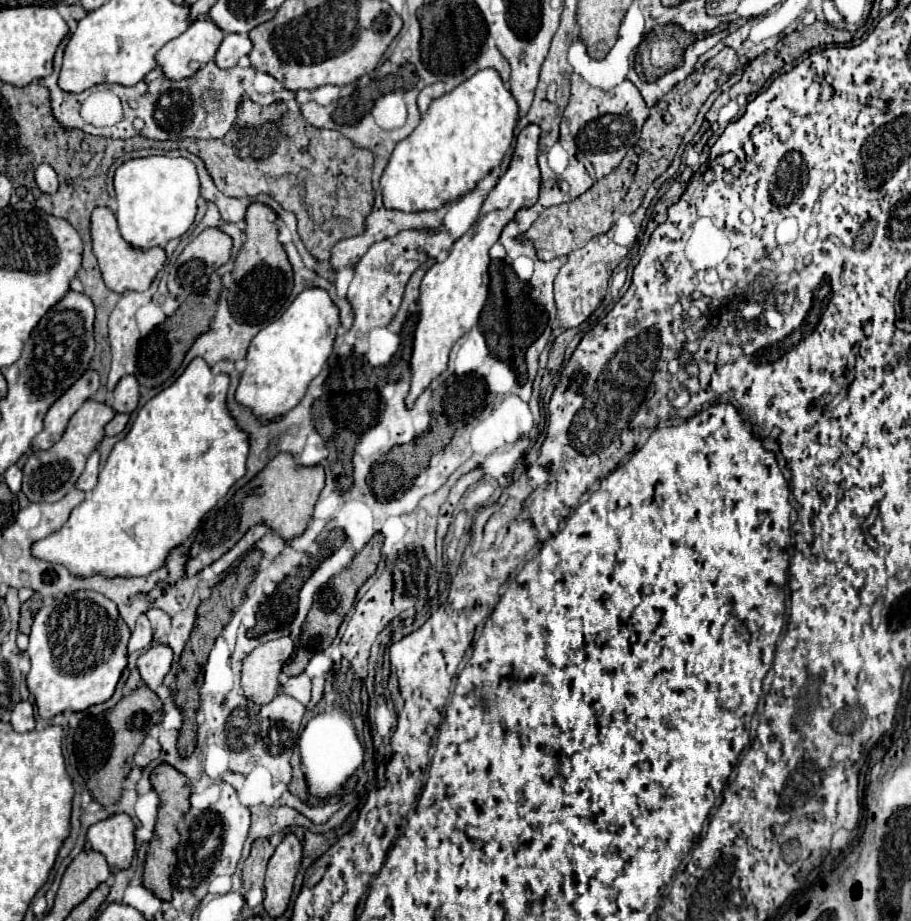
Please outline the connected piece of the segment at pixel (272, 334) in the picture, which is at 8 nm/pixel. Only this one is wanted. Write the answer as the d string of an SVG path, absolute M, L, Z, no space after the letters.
M324 289L302 291L284 315L267 324L250 341L246 369L236 389L236 401L248 407L260 423L278 421L278 417L286 415L302 401L310 381L322 371L332 353L338 327L340 311L330 295Z

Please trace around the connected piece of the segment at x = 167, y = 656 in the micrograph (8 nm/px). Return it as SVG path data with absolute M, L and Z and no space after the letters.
M158 643L138 657L138 671L150 689L162 685L166 673L170 671L170 665L172 665L172 649L168 645Z

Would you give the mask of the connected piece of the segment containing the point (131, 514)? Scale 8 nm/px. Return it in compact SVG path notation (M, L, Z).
M196 357L188 367L186 371L178 377L176 383L172 383L168 389L164 389L162 393L158 393L156 397L152 397L140 411L138 411L138 417L136 421L132 423L132 429L130 433L118 441L104 465L104 469L100 471L100 477L98 477L98 485L86 495L86 499L70 513L70 519L66 521L66 525L58 531L54 531L52 535L40 539L40 541L34 541L32 543L32 555L36 559L42 559L42 561L50 561L50 563L60 563L64 565L70 575L78 577L78 579L88 579L92 575L104 575L108 579L114 579L114 577L144 577L144 575L150 575L152 571L164 567L166 563L166 557L170 555L170 551L178 545L182 545L192 533L198 528L200 521L204 518L204 515L228 493L228 489L240 479L244 477L246 473L246 455L248 455L248 437L246 433L242 433L236 425L236 421L230 417L228 409L226 409L226 391L228 391L228 375L212 375L210 367L206 365L204 359Z

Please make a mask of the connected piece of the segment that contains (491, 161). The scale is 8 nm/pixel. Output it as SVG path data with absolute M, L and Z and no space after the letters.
M494 69L478 71L474 77L460 83L454 91L432 101L418 127L394 147L392 157L380 179L384 207L404 213L434 211L444 207L446 203L464 197L478 185L480 179L484 179L494 167L502 163L514 139L516 123L518 123L518 105L512 93L504 87L500 75Z

